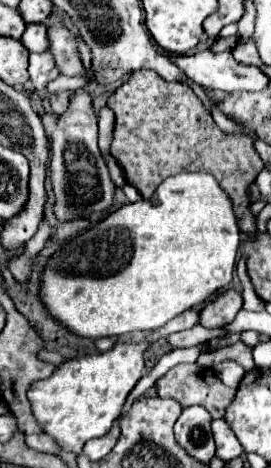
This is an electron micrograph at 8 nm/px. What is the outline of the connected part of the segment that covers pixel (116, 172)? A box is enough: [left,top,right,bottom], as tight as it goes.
[106,156,126,188]

